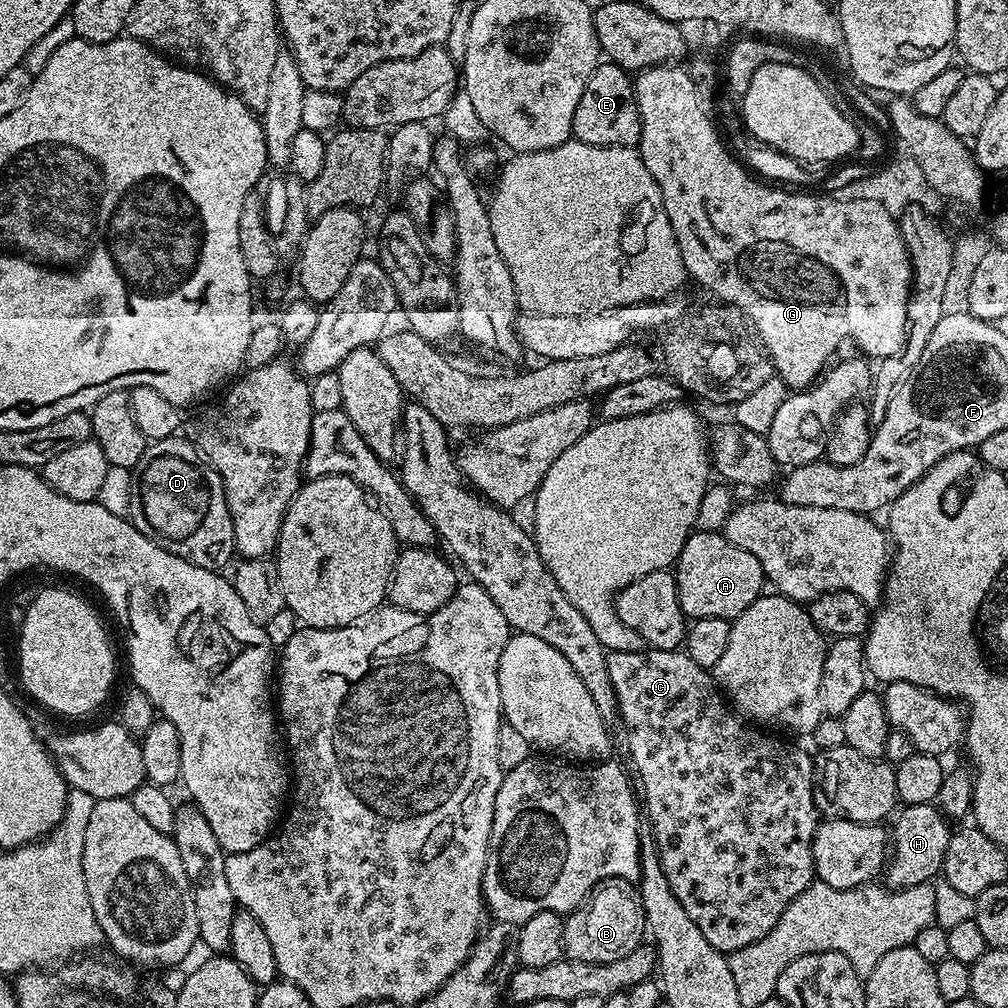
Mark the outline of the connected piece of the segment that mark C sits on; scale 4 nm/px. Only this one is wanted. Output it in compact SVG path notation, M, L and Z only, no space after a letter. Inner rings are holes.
M648 648L643 652L608 652L608 670L610 686L614 688L616 695L618 720L619 723L624 723L628 756L632 759L632 768L636 771L637 778L640 779L641 788L638 788L638 792L642 797L642 812L646 817L646 824L648 820L649 826L652 827L650 835L660 855L666 882L670 882L670 890L674 890L674 898L678 898L682 910L686 910L686 914L694 918L694 926L702 930L702 938L706 938L706 942L710 942L710 946L720 952L731 954L742 950L742 946L758 942L758 938L766 938L766 934L770 934L786 906L790 906L790 902L794 902L794 898L798 898L798 894L802 894L814 882L812 839L816 833L818 813L812 793L813 757L804 752L787 752L782 741L772 741L770 737L763 736L768 735L763 731L745 726L741 717L734 714L720 689L716 687L713 673L698 666L698 662L694 662L683 650L671 652Z

